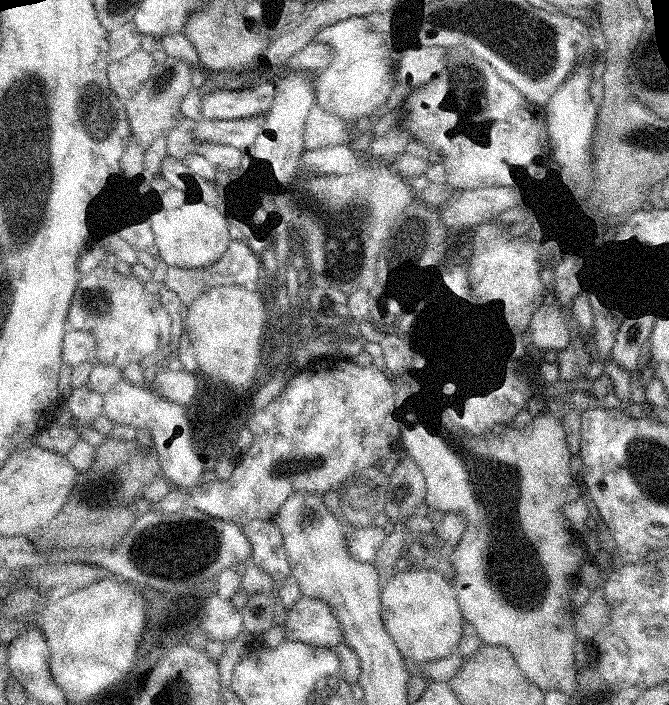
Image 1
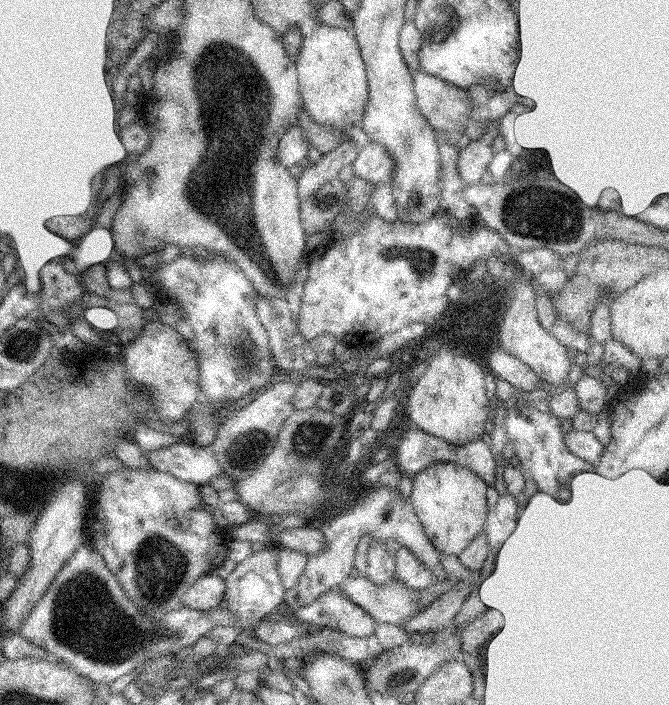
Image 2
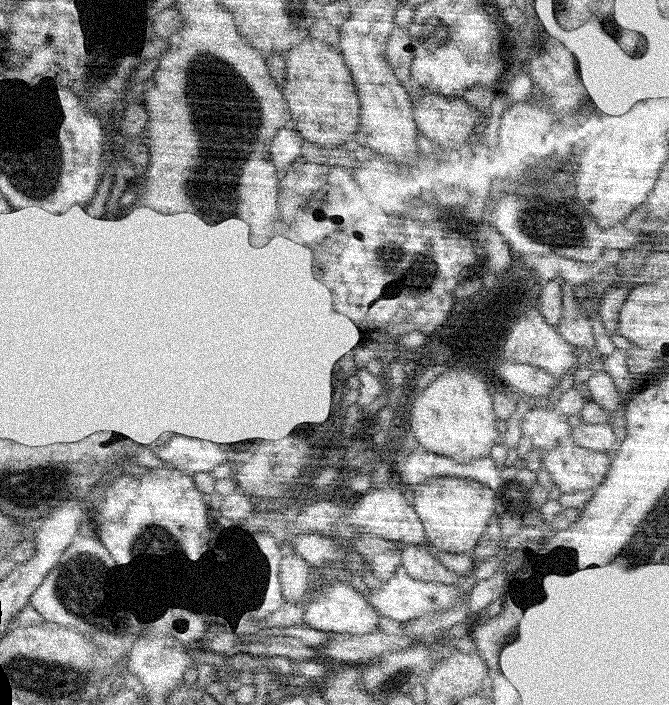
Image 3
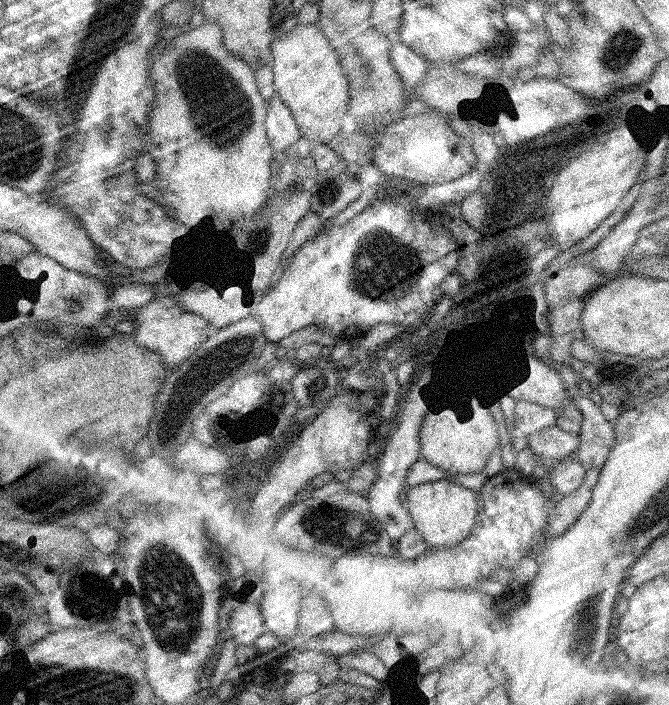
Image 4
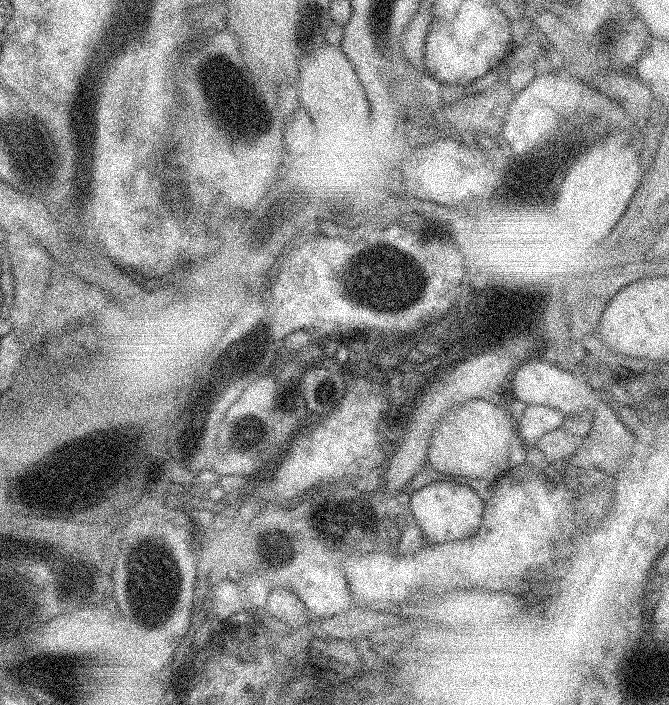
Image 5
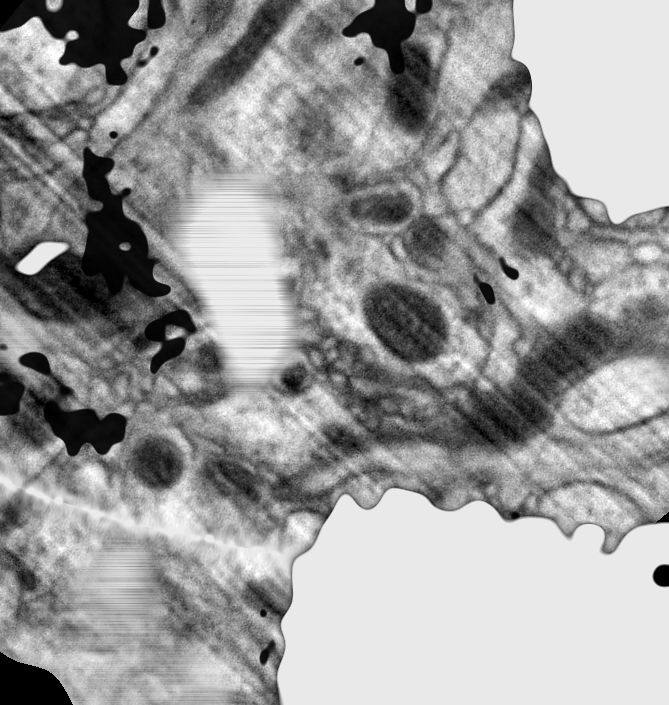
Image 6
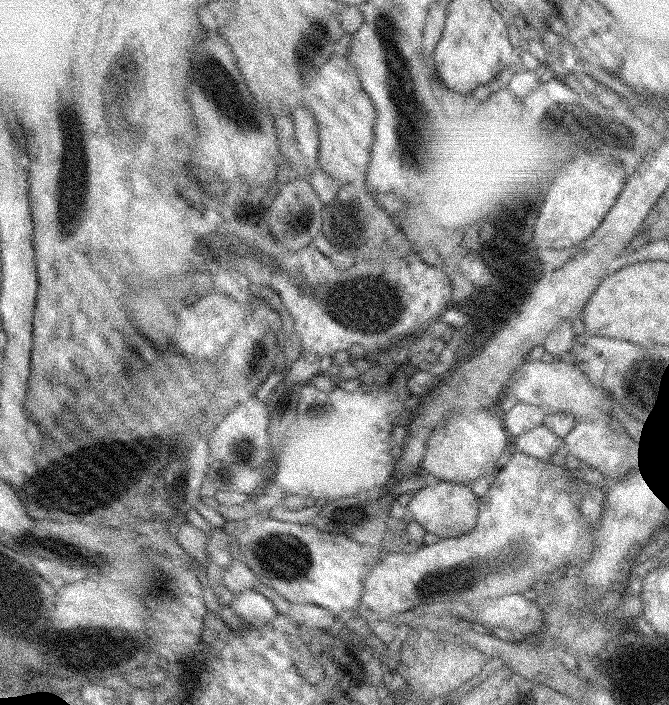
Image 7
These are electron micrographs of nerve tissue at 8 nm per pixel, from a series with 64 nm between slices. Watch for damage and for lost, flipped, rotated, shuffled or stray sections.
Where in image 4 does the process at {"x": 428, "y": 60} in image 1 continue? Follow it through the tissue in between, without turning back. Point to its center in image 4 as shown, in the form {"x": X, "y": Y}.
{"x": 246, "y": 626}

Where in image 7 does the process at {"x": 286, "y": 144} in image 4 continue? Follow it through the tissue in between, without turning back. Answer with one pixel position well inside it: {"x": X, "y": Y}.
{"x": 305, "y": 124}

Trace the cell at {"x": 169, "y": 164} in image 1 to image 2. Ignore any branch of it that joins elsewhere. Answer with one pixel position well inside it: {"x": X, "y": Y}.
{"x": 385, "y": 516}

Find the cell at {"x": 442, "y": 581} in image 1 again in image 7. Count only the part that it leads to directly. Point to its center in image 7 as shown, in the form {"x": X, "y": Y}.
{"x": 347, "y": 122}

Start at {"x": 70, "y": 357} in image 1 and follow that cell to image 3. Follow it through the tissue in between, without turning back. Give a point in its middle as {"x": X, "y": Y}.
{"x": 600, "y": 438}

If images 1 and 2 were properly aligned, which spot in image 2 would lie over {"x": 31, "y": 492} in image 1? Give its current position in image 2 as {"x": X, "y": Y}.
{"x": 661, "y": 310}

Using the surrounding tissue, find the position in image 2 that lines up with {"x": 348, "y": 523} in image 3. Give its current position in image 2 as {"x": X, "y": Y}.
{"x": 350, "y": 521}

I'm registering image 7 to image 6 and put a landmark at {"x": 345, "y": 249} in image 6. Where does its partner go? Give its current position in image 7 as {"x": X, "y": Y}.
{"x": 289, "y": 278}

